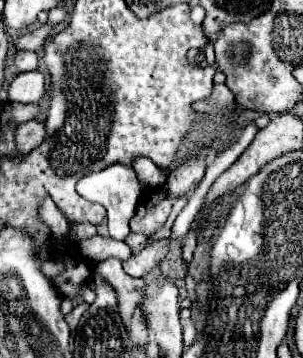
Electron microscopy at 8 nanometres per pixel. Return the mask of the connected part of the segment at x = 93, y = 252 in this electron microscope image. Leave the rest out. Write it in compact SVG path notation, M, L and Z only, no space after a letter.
M101 235L79 241L75 247L89 261L105 261L109 257L119 257L121 261L125 261L131 257L131 249L127 243L113 241L111 237L101 237Z

